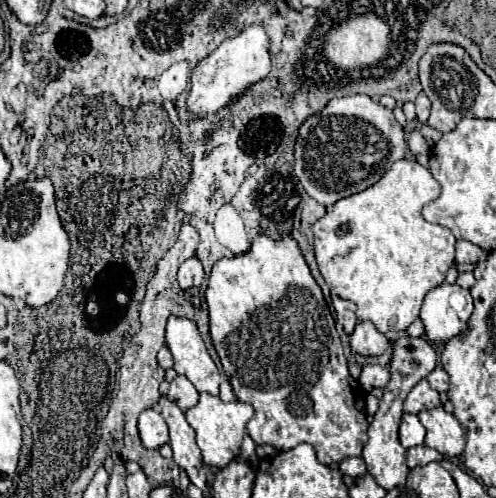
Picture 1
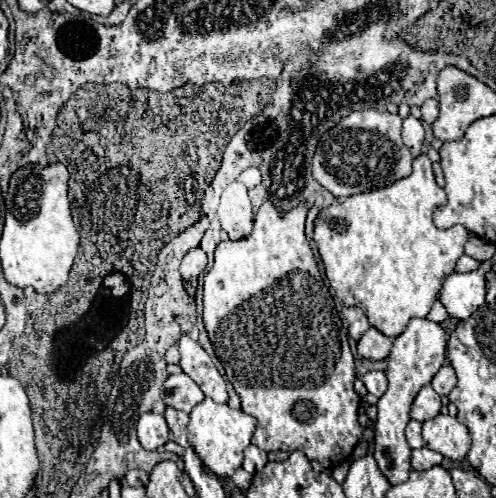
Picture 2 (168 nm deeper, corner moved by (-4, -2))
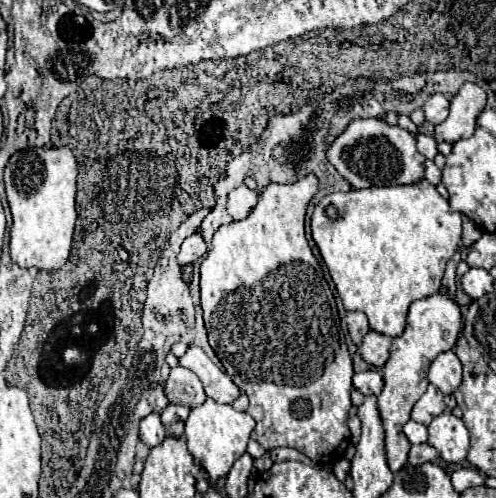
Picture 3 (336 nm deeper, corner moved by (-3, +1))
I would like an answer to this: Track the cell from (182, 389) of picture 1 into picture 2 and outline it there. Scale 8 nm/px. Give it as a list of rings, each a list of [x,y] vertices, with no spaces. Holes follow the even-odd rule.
[[[178,373],[178,375],[168,375],[168,379],[164,381],[162,399],[168,407],[190,413],[194,405],[198,405],[204,399],[204,393],[186,373]]]

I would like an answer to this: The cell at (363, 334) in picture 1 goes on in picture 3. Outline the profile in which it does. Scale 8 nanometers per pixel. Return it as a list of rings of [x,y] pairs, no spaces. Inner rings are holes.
[[[369,330],[367,336],[363,338],[363,344],[359,346],[359,352],[361,352],[363,360],[369,362],[369,364],[373,364],[373,366],[377,366],[377,368],[381,368],[387,362],[387,358],[389,358],[391,340],[393,338],[385,336],[385,334]]]

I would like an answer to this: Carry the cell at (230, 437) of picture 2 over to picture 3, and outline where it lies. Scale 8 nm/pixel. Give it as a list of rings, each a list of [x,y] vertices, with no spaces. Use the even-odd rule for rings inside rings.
[[[207,398],[201,406],[191,408],[191,414],[185,422],[185,442],[189,454],[199,462],[211,480],[227,476],[231,466],[239,456],[245,454],[247,442],[255,428],[255,420],[247,412],[237,412],[229,404],[219,404]]]

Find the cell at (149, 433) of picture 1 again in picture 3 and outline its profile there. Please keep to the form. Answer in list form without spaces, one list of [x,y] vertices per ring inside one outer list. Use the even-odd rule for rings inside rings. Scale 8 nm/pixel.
[[[151,412],[139,422],[139,438],[147,446],[159,446],[165,440],[165,426],[161,424],[161,418],[157,412]]]

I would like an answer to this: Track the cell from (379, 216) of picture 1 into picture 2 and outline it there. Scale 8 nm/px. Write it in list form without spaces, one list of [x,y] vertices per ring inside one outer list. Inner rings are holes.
[[[426,153],[414,159],[412,175],[404,177],[384,189],[358,193],[322,209],[314,221],[314,243],[320,251],[326,277],[336,297],[346,307],[360,307],[372,327],[386,337],[398,337],[412,317],[426,317],[432,303],[438,299],[444,279],[454,271],[456,261],[464,255],[464,243],[470,233],[454,225],[450,229],[438,229],[432,223],[432,211],[446,203],[446,193],[436,185],[432,161]]]

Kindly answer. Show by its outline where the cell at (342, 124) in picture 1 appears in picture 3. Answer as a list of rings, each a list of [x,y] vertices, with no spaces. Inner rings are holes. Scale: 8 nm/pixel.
[[[355,118],[327,148],[327,160],[351,188],[371,188],[421,180],[425,158],[417,152],[413,134],[401,126],[391,126],[383,118]]]

